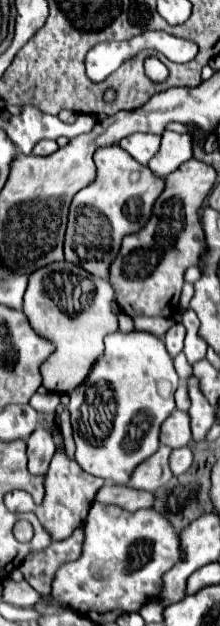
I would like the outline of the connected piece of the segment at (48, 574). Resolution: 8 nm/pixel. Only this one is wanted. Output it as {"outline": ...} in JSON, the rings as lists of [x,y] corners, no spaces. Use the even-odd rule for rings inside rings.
{"outline":[[[77,528],[65,542],[55,542],[51,546],[47,546],[43,552],[31,554],[29,558],[25,558],[25,562],[21,564],[21,572],[25,576],[25,580],[35,586],[35,590],[39,590],[41,594],[49,594],[51,592],[51,582],[55,578],[55,572],[67,564],[73,562],[81,556],[81,546],[83,546],[83,528]]]}

